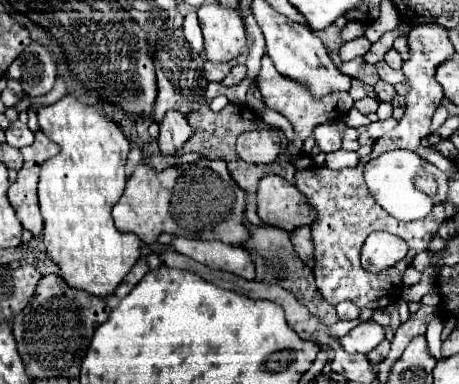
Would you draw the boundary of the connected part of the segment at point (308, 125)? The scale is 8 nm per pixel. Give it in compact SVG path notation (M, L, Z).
M263 55L261 71L259 71L259 75L257 75L257 87L259 87L261 95L263 95L263 103L265 103L269 109L281 113L283 117L287 117L287 119L291 121L291 125L293 125L293 129L295 129L295 141L293 141L293 145L295 145L297 149L301 149L303 141L313 135L313 129L315 129L317 125L323 125L325 121L341 119L341 117L353 107L353 99L349 97L349 93L331 93L331 95L323 97L321 101L315 101L315 99L311 97L311 93L309 93L303 85L299 85L299 83L295 83L295 81L283 77L283 75L275 69L273 61L271 61L267 55Z

